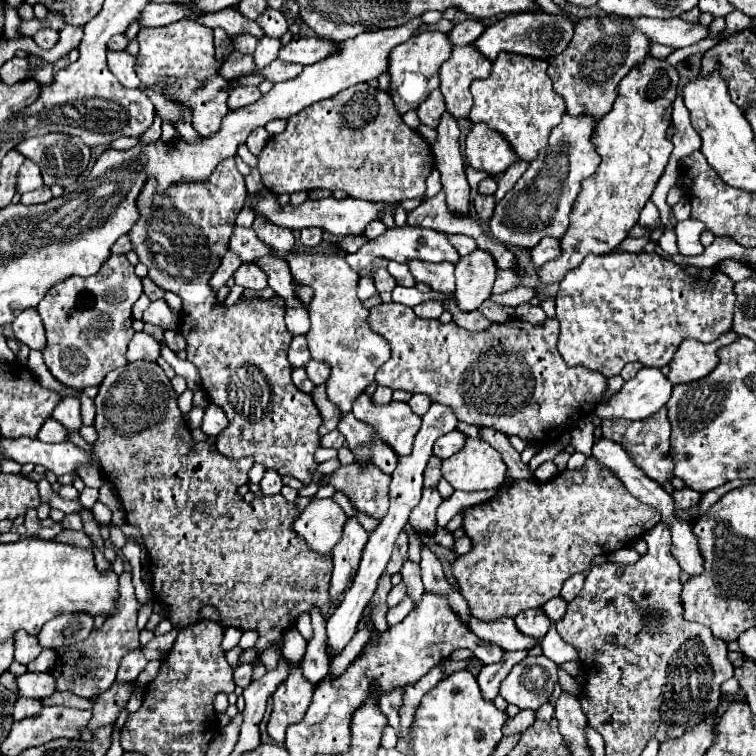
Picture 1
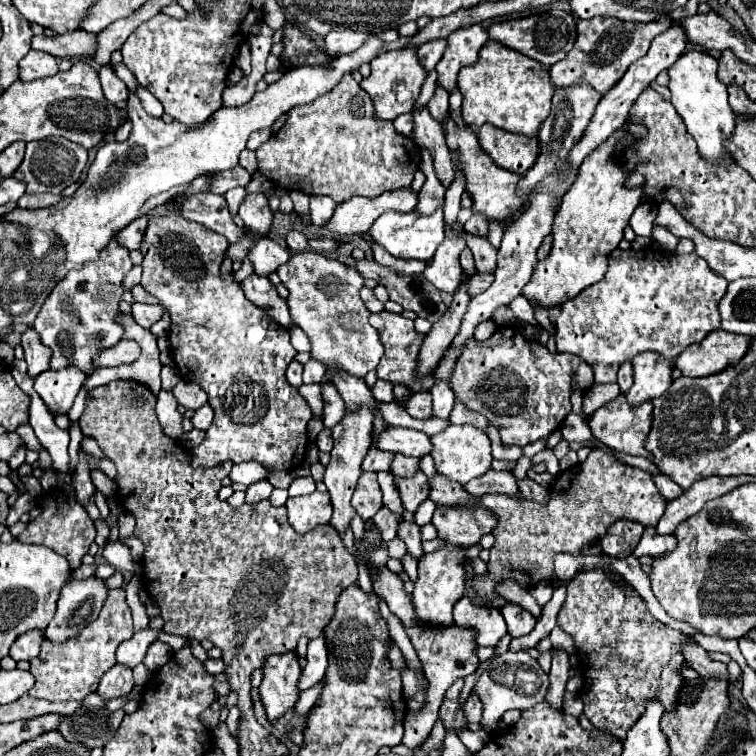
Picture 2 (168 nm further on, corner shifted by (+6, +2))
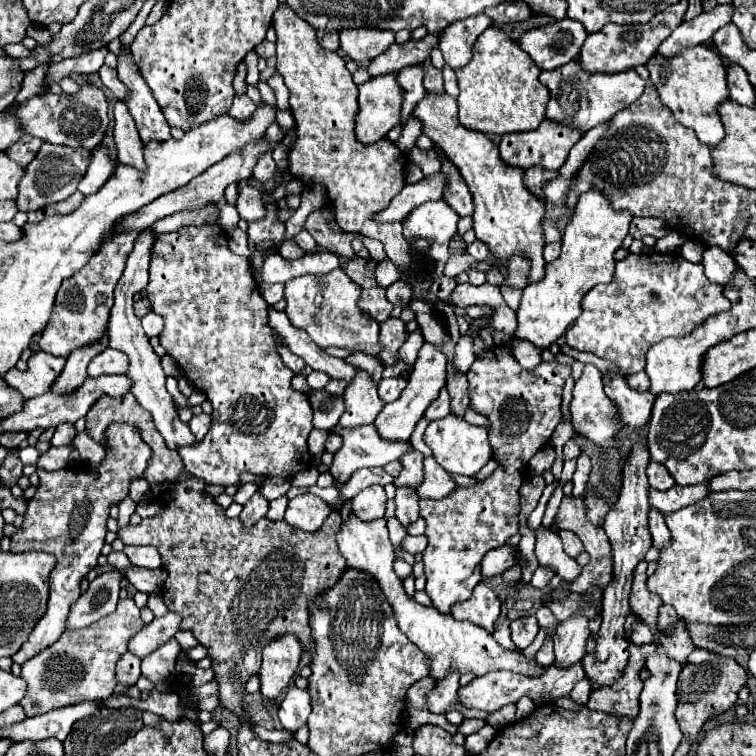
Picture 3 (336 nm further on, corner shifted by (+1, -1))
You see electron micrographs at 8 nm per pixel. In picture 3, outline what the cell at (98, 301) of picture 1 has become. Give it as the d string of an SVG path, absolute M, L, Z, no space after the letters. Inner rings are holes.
M139 231L135 233L121 233L117 235L113 241L105 243L91 259L89 263L85 265L85 269L79 269L79 273L71 275L69 279L65 279L57 291L57 297L55 297L55 307L51 311L51 317L49 317L49 323L47 327L43 329L43 335L39 339L39 345L43 351L51 353L51 355L63 355L67 357L73 349L79 349L83 345L93 345L95 341L99 341L99 337L103 335L103 329L107 327L107 321L109 321L109 313L111 313L111 305L113 305L113 289L123 273L123 265L127 261L127 255L131 253L133 249L133 241L135 241L135 235L139 235Z

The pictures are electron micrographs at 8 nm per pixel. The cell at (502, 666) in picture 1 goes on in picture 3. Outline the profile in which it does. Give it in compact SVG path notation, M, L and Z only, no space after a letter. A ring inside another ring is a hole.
M465 719L465 721L459 725L457 733L461 733L461 735L467 737L467 735L471 735L471 733L477 733L483 725L485 725L483 719Z

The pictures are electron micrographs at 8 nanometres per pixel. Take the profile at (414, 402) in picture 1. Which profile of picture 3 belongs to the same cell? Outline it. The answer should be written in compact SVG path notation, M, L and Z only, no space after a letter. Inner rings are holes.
M443 387L441 393L439 393L439 397L427 407L425 419L427 419L427 421L435 421L435 419L445 417L445 415L449 413L449 403L451 403L451 397L449 397L449 393L447 393L447 387Z

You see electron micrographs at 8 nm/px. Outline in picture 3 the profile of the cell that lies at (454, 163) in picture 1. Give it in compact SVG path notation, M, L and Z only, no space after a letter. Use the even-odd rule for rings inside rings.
M425 59L421 65L423 65L423 69L425 69L425 75L423 75L423 85L425 85L425 89L427 89L427 91L433 91L433 93L443 93L441 69L435 69L429 59Z

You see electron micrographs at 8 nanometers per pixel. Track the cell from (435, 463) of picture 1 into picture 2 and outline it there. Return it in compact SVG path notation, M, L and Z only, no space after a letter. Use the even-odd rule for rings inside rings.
M396 454L394 462L392 462L392 468L390 468L392 474L404 476L404 478L412 478L414 472L418 472L418 470L420 470L420 460L410 458L410 456L402 456L402 454Z

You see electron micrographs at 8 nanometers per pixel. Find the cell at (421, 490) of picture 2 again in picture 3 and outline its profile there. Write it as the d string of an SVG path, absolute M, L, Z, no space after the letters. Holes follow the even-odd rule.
M417 449L407 451L399 463L403 465L401 475L393 481L397 487L409 485L409 487L419 487L419 481L423 481L423 455Z

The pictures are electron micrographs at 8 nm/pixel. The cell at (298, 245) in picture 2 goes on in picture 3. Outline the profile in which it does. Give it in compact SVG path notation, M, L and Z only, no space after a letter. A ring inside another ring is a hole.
M285 241L283 245L281 245L281 249L279 249L279 255L283 255L283 259L299 259L299 257L303 257L305 255L305 251L301 251L299 247L297 247L297 243L293 243L293 241Z

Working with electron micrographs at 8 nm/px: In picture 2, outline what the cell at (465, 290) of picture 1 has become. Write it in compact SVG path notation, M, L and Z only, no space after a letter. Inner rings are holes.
M462 272L462 282L460 282L458 290L454 292L448 312L438 322L434 322L432 330L428 332L428 336L422 344L422 350L420 350L420 358L418 358L420 374L428 374L434 370L434 366L438 366L440 358L444 356L444 352L452 344L454 336L458 334L466 308L472 300L468 294L468 282L470 282L470 274Z

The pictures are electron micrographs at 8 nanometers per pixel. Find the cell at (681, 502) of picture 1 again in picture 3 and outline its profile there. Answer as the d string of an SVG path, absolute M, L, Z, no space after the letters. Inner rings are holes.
M655 461L649 463L649 467L647 467L647 477L649 477L649 485L651 485L653 489L659 489L659 491L667 491L667 489L671 489L671 485L675 485L673 477L669 475L669 471L667 471L663 465L655 463Z

